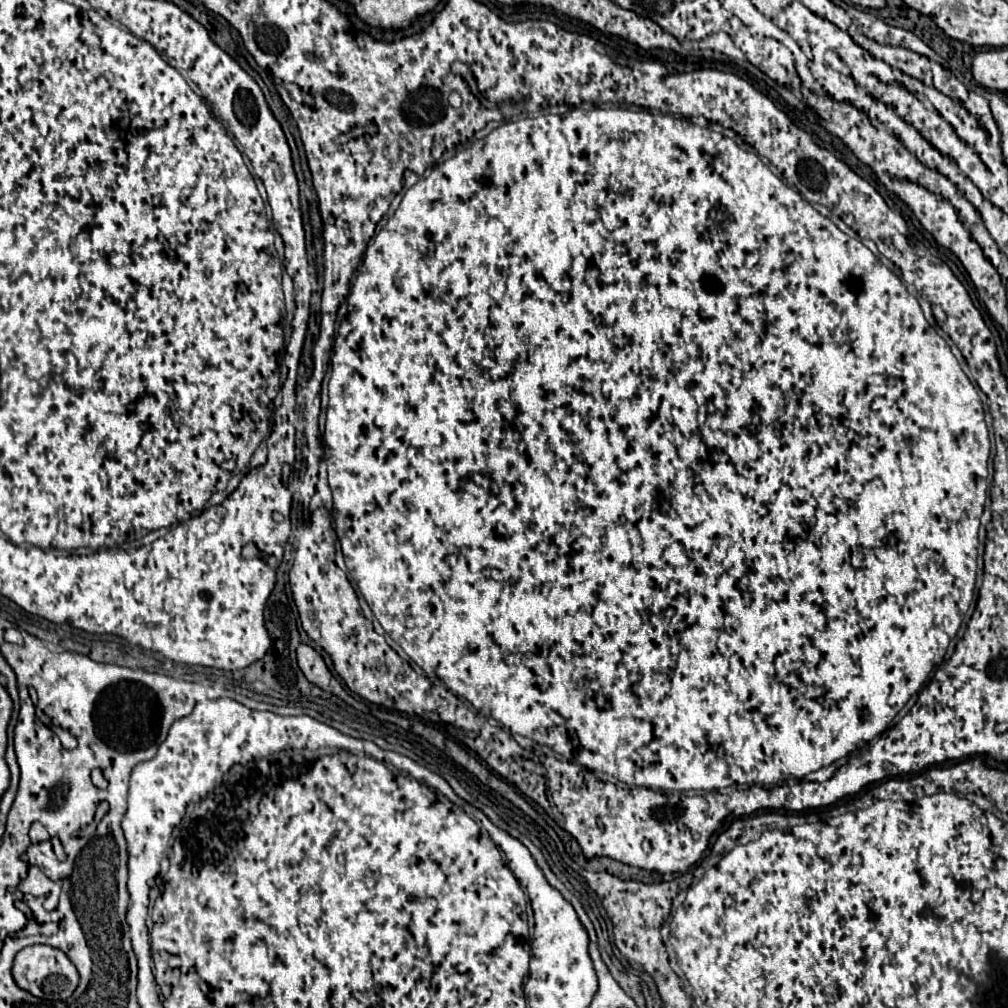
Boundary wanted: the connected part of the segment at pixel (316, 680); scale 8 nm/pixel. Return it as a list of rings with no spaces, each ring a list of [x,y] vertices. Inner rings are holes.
[[[299,645],[297,647],[297,663],[299,669],[303,671],[303,675],[317,687],[321,687],[323,691],[331,691],[335,695],[343,693],[341,683],[331,675],[331,671],[327,669],[323,657],[309,645]]]

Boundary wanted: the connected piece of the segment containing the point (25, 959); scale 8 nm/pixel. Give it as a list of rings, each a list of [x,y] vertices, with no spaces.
[[[31,945],[17,953],[13,961],[13,979],[21,989],[29,991],[31,995],[53,1001],[53,999],[67,999],[75,991],[79,983],[79,973],[61,949],[49,945]]]

